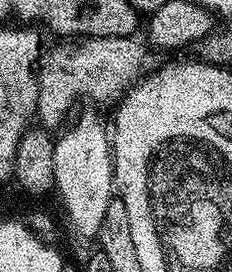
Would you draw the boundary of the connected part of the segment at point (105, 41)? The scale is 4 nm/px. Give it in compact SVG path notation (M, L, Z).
M135 37L84 38L71 41L68 47L55 47L44 54L37 64L39 80L38 122L44 128L64 126L63 118L78 99L92 99L95 103L111 103L127 94L144 75L157 67L156 52L146 42Z

